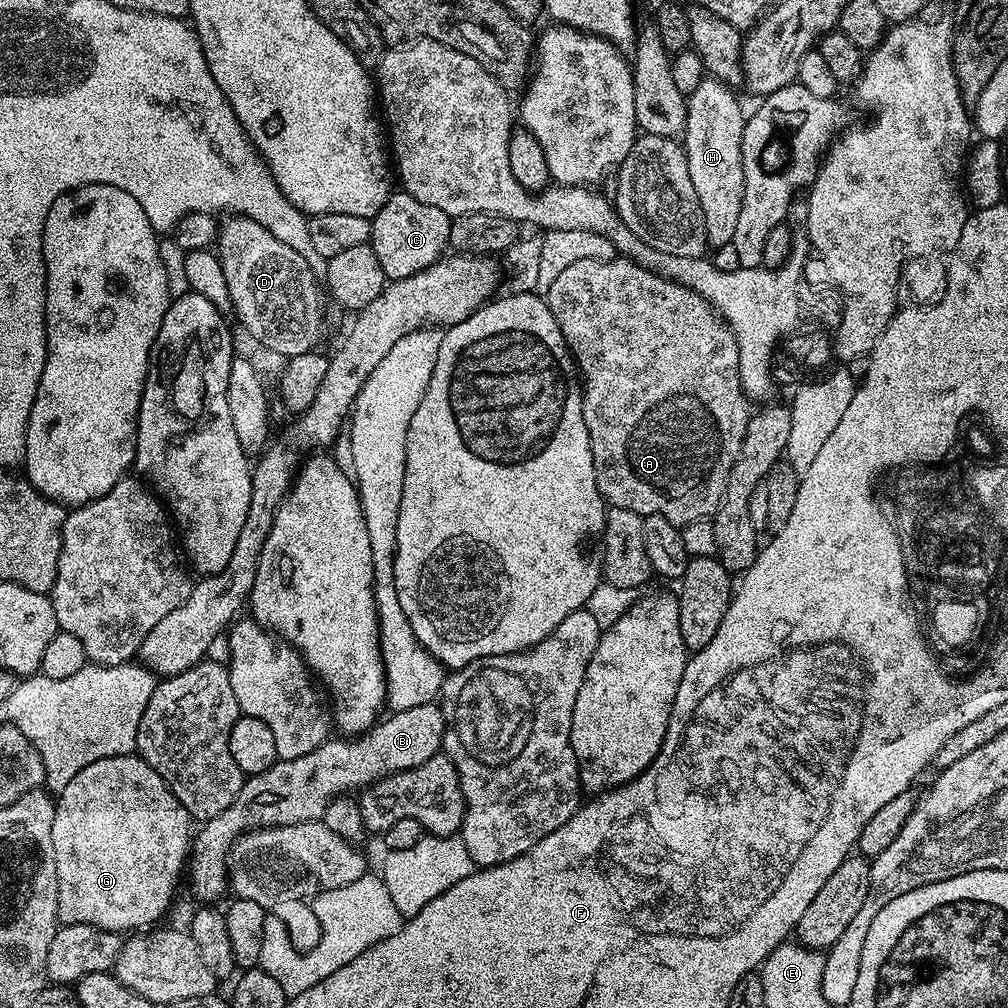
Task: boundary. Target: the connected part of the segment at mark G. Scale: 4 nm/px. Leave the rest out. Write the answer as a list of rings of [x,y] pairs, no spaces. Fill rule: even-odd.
[[[139,755],[111,756],[102,758],[98,762],[90,762],[55,797],[56,809],[54,810],[54,862],[58,870],[58,920],[61,925],[67,924],[91,924],[98,929],[104,929],[119,934],[128,934],[133,930],[144,930],[149,927],[151,920],[156,920],[168,908],[172,900],[172,894],[176,890],[176,882],[185,869],[186,861],[190,856],[190,832],[188,836],[188,824],[190,817],[188,811],[174,798],[174,794],[166,786],[166,782],[152,769]]]

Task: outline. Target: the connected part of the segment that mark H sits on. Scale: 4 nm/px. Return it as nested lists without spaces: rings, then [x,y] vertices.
[[[705,78],[693,93],[686,96],[688,113],[682,143],[690,166],[690,182],[694,182],[694,191],[702,206],[702,222],[706,224],[706,238],[712,250],[732,242],[738,214],[742,210],[742,134],[746,112],[740,109],[735,94],[723,81]]]

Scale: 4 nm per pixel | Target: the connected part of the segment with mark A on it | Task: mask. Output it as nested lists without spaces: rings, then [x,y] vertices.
[[[585,258],[563,270],[546,295],[550,310],[562,330],[572,359],[576,361],[579,379],[582,381],[582,418],[590,434],[590,450],[594,458],[594,470],[598,490],[613,508],[634,510],[640,516],[661,516],[670,523],[683,526],[695,520],[715,517],[726,490],[726,478],[730,478],[730,466],[734,466],[736,456],[746,434],[750,415],[750,401],[744,395],[738,374],[738,344],[728,323],[712,305],[707,304],[693,288],[667,280],[657,272],[638,266],[633,260],[591,260]]]

